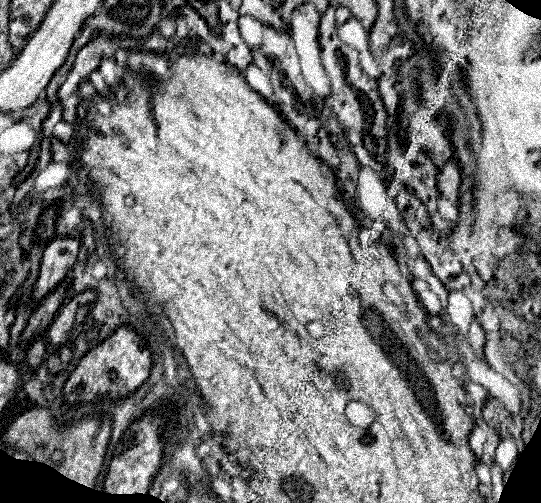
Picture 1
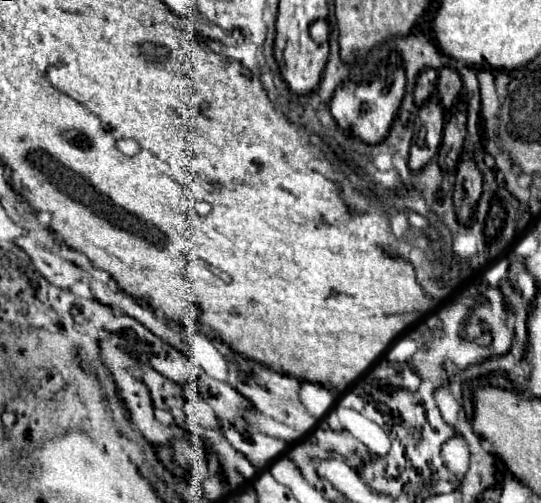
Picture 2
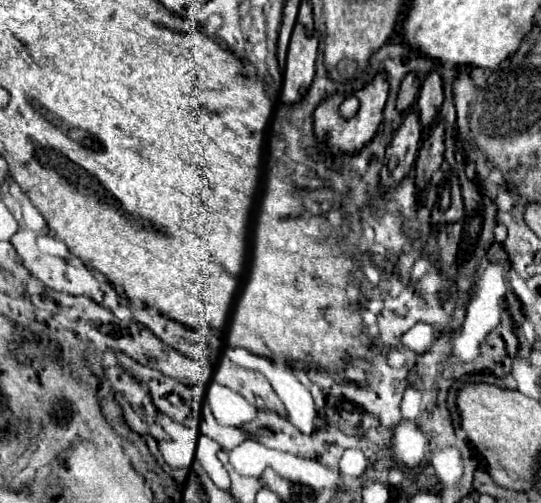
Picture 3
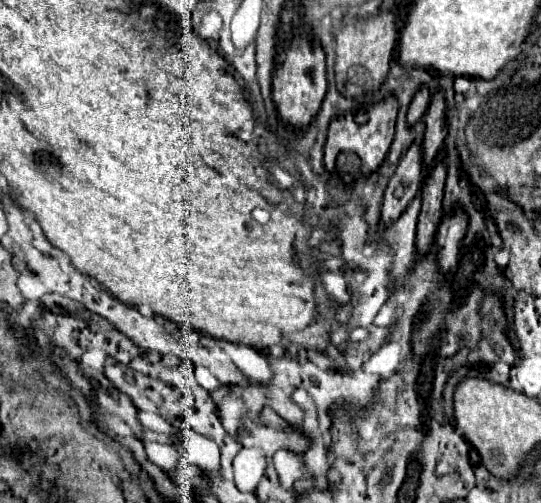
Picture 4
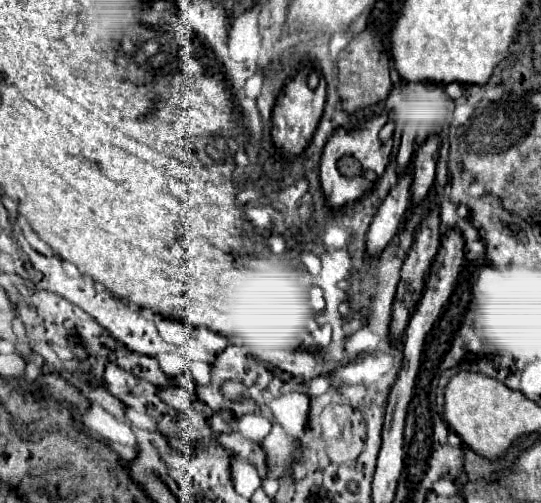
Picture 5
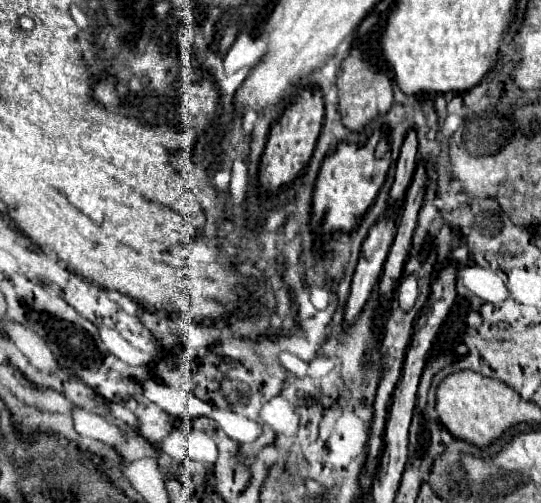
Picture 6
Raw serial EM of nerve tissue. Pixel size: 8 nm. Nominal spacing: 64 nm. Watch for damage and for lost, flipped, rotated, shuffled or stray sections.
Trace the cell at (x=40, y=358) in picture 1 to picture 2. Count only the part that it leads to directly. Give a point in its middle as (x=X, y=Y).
(x=449, y=84)

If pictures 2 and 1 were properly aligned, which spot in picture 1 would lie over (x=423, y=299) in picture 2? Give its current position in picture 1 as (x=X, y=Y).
(x=157, y=160)

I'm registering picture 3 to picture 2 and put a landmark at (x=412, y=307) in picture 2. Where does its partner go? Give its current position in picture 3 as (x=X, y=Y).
(x=390, y=293)

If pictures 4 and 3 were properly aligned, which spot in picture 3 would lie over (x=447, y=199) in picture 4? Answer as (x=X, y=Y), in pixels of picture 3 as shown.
(x=437, y=197)

